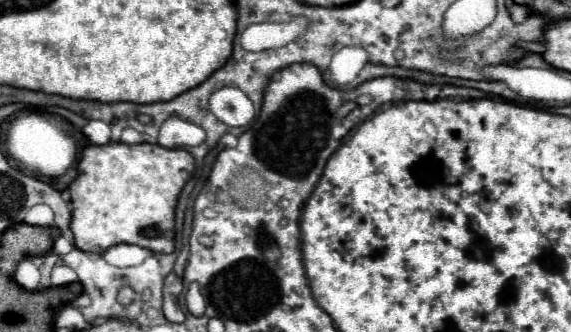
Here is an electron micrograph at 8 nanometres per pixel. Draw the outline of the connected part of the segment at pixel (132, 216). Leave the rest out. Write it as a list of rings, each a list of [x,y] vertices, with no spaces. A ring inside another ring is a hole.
[[[151,143],[89,145],[79,161],[79,177],[69,187],[75,247],[103,253],[107,247],[133,243],[149,251],[173,253],[175,207],[179,193],[193,171],[195,159],[185,149],[165,149]]]

